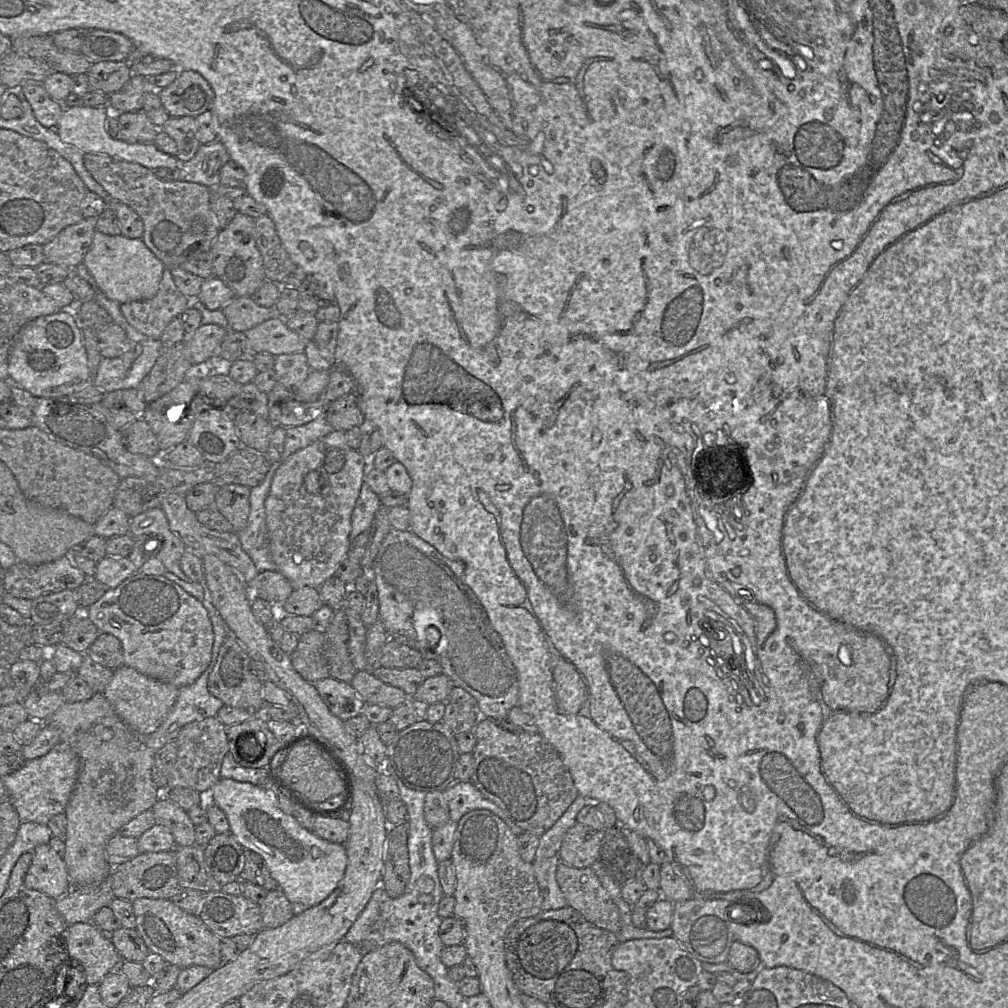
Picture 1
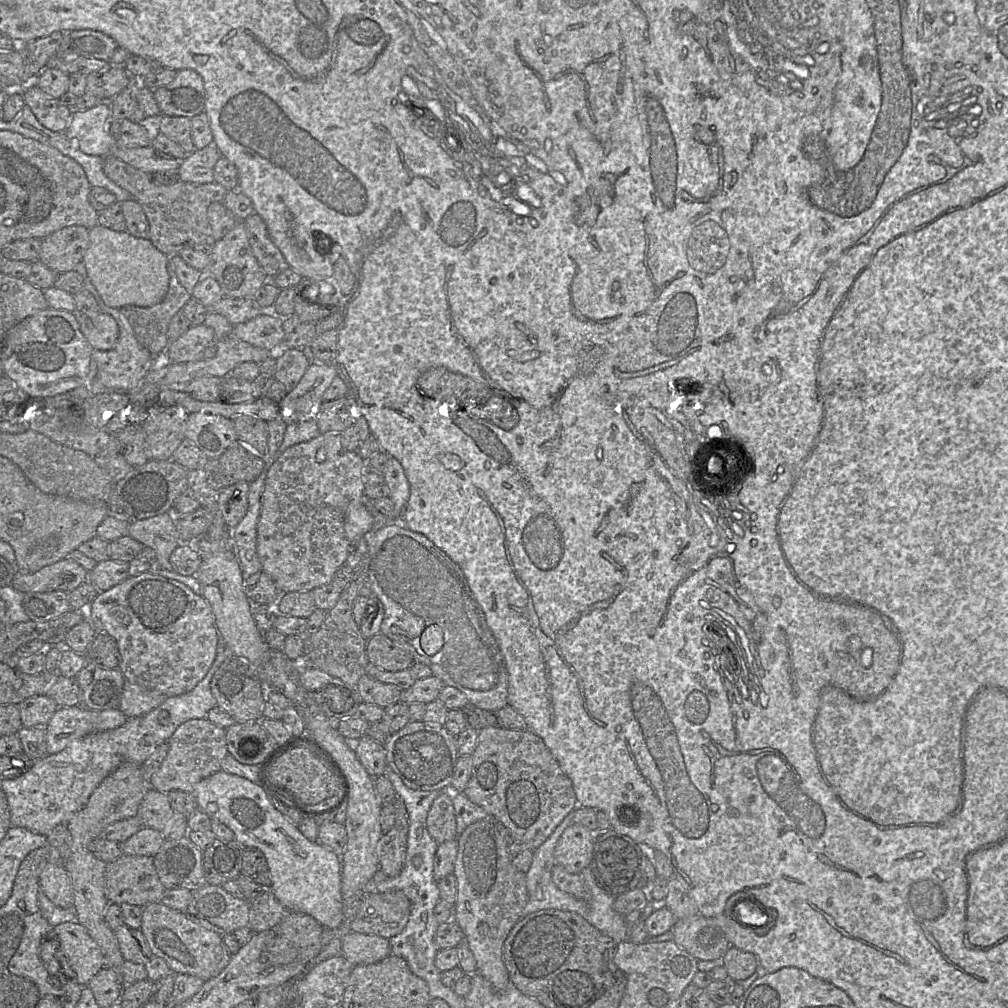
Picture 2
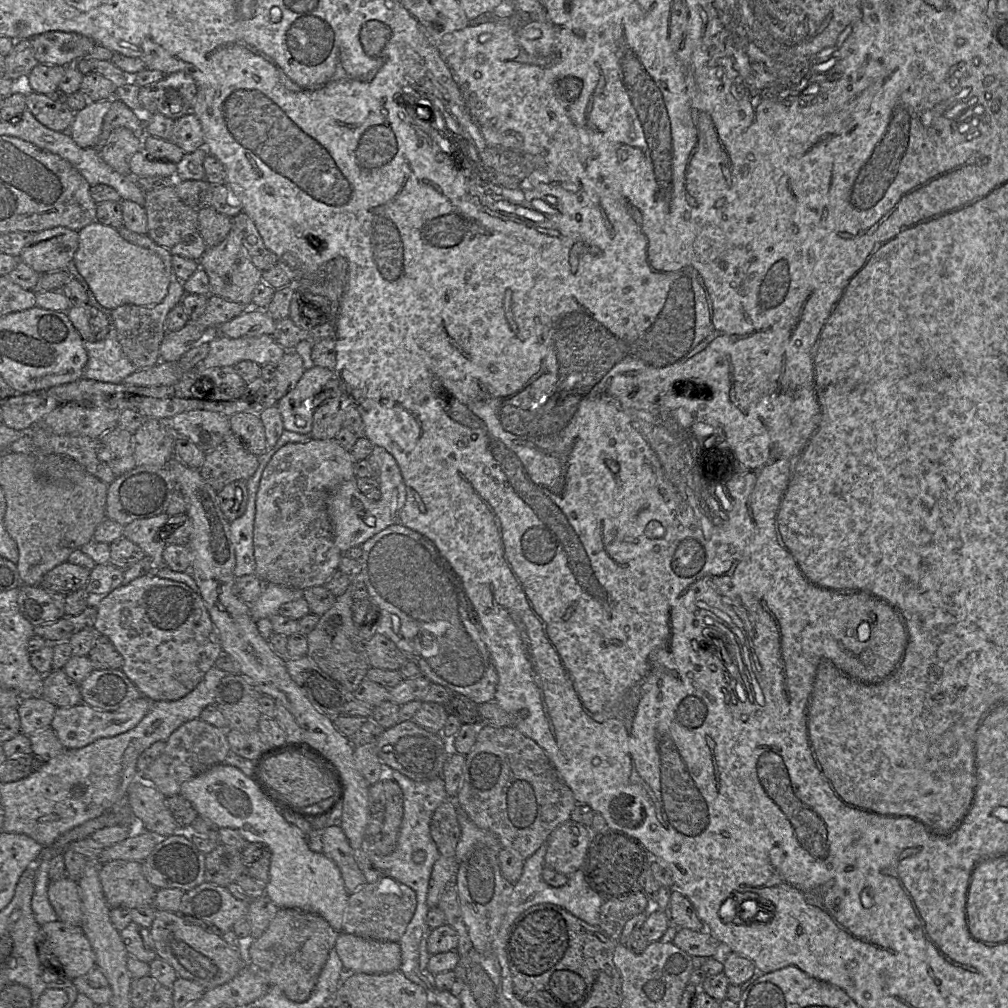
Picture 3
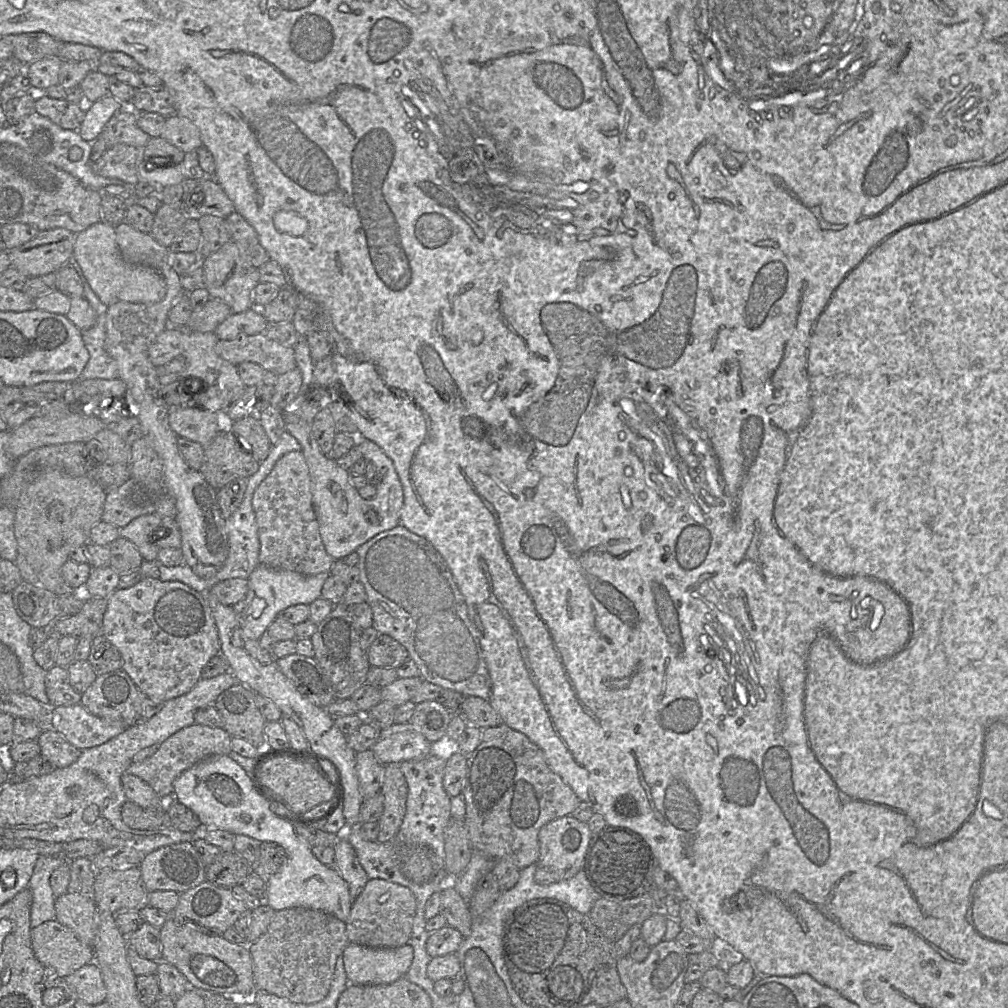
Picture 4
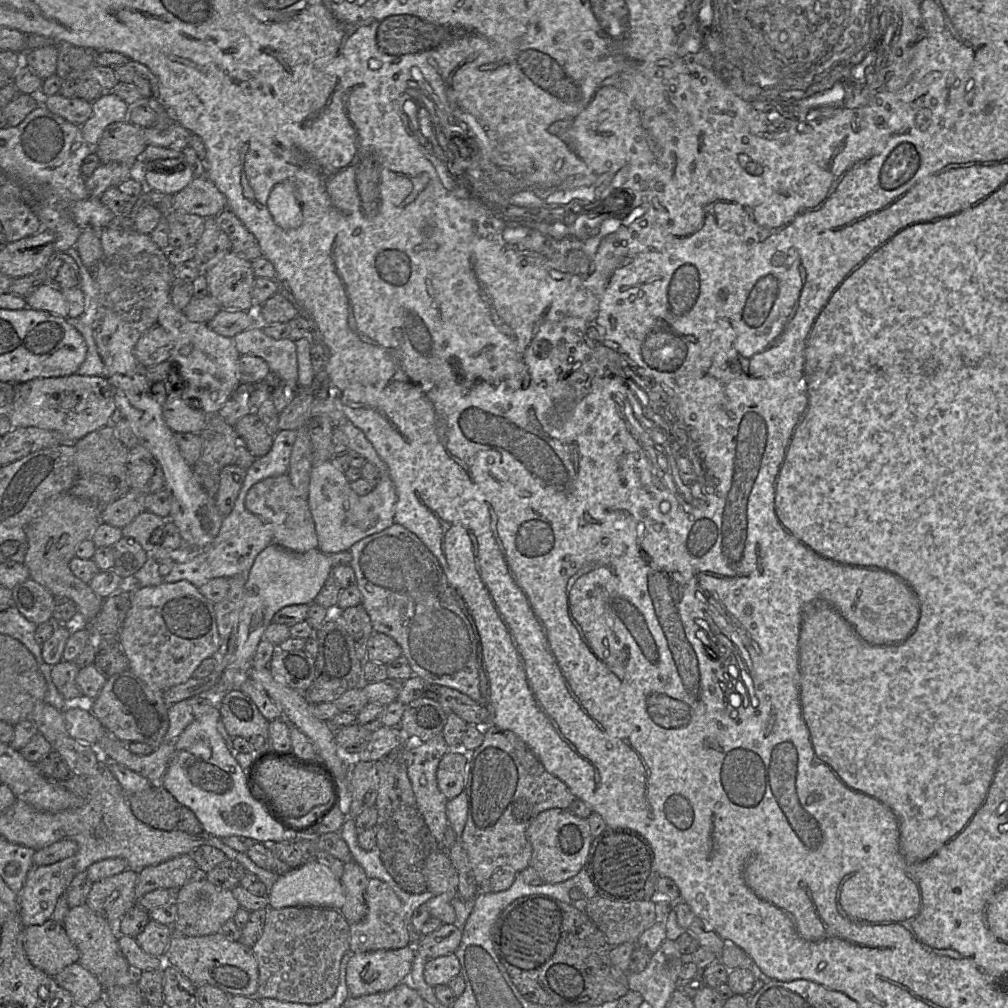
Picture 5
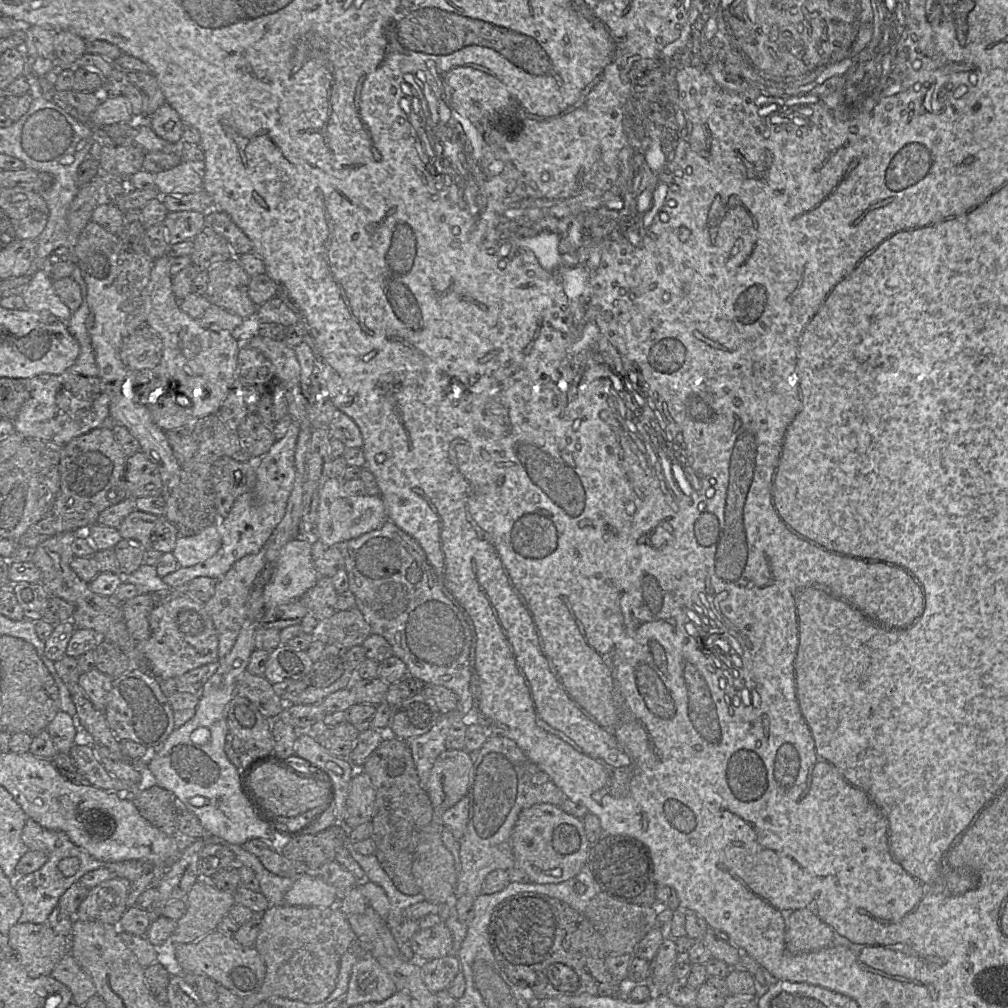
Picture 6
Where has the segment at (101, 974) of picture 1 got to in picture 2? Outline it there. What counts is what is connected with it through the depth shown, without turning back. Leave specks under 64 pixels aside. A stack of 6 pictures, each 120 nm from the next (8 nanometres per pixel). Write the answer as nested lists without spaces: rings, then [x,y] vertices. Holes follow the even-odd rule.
[[[76,920],[54,926],[52,934],[44,940],[52,941],[58,963],[61,955],[66,957],[70,969],[76,973],[76,981],[82,986],[88,985],[105,966],[101,948],[86,928]]]

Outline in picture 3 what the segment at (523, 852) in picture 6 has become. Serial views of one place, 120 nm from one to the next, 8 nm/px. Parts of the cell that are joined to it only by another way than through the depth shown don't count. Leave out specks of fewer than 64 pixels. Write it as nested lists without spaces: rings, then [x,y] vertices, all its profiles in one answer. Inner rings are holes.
[[[572,820],[559,825],[546,841],[545,866],[566,876],[583,869],[589,841],[595,834]]]

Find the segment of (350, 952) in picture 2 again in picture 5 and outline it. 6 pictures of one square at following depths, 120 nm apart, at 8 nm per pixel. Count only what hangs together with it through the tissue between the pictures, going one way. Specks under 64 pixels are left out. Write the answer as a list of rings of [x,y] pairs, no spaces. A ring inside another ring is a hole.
[[[413,945],[352,954],[346,967],[349,995],[359,997],[384,992],[407,982],[414,957]]]

